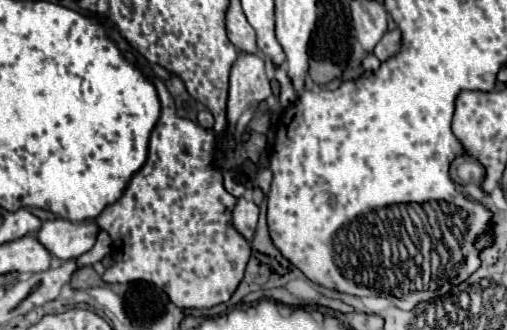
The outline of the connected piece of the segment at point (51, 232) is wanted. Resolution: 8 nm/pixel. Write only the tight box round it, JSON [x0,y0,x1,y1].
[36,218,100,260]

